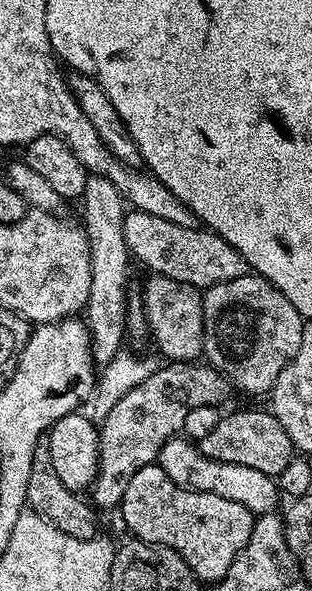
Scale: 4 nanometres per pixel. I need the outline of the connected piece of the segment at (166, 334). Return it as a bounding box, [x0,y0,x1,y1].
[140,274,203,363]

